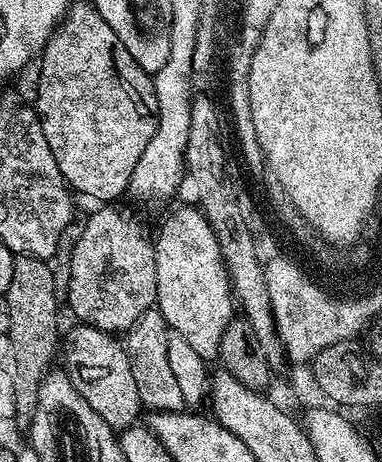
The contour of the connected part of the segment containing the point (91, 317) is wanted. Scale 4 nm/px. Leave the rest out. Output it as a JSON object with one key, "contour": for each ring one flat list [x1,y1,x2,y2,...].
{"contour":[[106,204,84,221,84,232,72,251,68,292,64,302,70,305,72,313,83,326,94,326,105,330,107,334,131,330,146,310,157,303,156,296,156,260,151,235,146,235,146,226,130,210,117,210,117,205]]}

